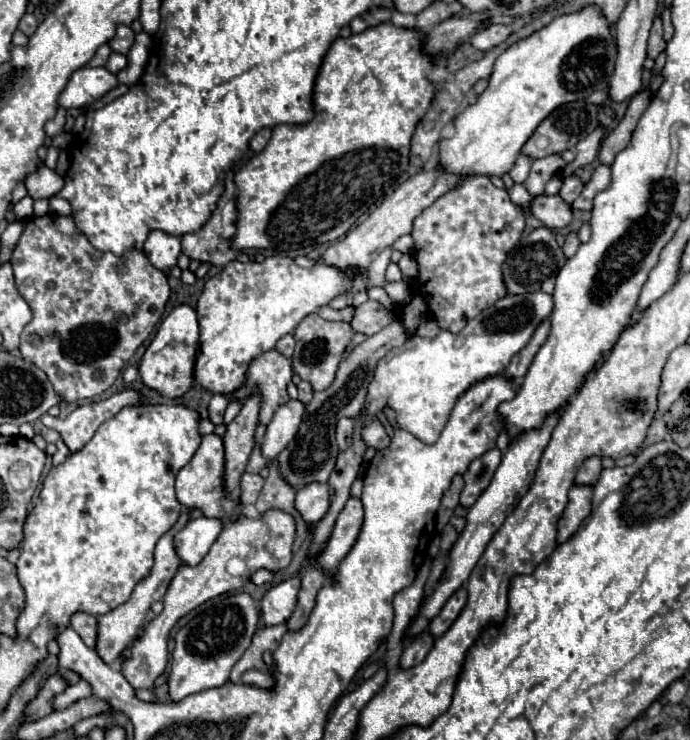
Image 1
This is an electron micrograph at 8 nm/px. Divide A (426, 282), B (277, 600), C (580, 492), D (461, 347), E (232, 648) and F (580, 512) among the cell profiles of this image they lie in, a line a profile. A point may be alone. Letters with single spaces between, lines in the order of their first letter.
A
B
C F
D
E

